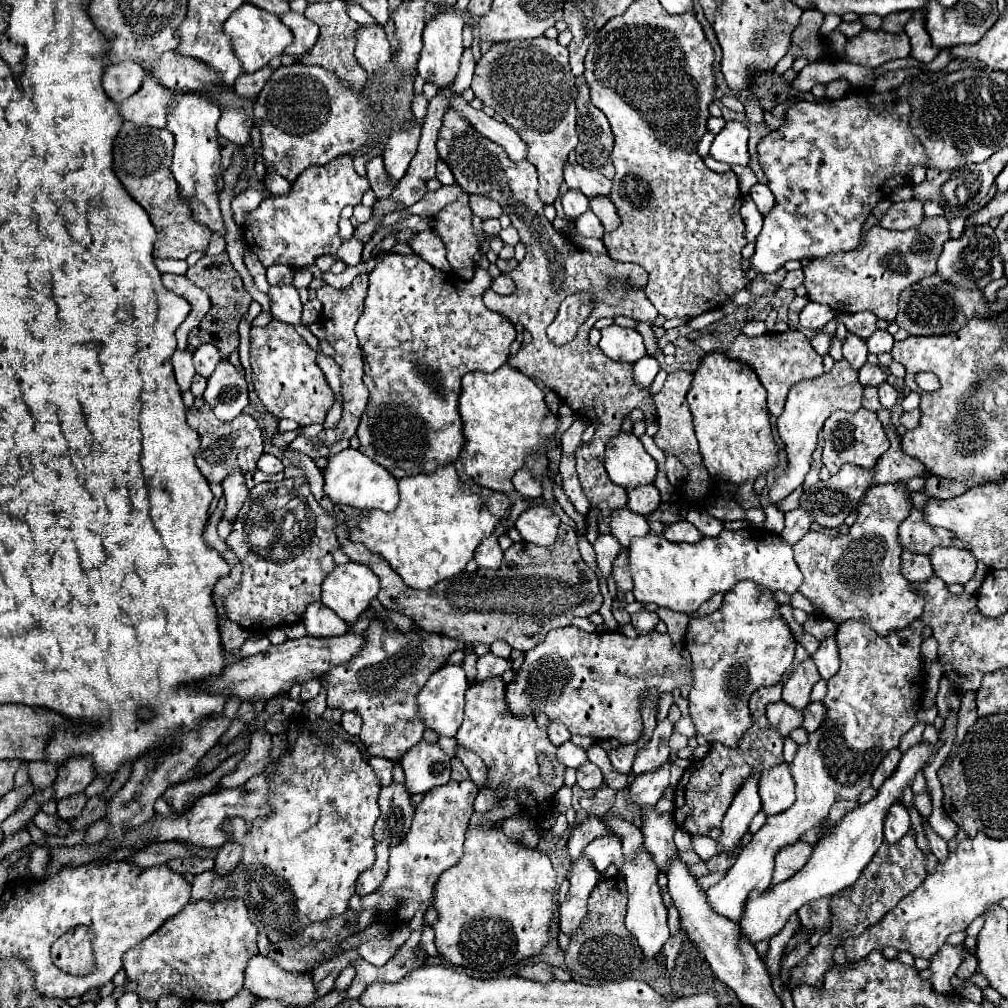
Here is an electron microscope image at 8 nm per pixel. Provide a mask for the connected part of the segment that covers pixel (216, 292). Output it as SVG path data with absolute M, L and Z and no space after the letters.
M222 252L222 254L218 254L218 256L204 256L204 258L200 258L194 266L188 268L186 278L188 278L192 284L202 286L202 288L208 292L210 300L212 300L212 308L210 308L210 312L204 316L204 318L210 318L210 320L204 320L202 326L200 326L200 330L198 330L198 334L200 334L200 338L198 338L200 344L206 344L206 342L214 344L214 346L220 350L222 358L228 360L230 354L238 350L238 322L240 322L240 318L248 312L248 306L250 306L250 302L252 302L250 294L248 294L248 292L244 290L244 286L242 286L240 274L238 274L238 272L234 270L234 266L230 264L228 254Z

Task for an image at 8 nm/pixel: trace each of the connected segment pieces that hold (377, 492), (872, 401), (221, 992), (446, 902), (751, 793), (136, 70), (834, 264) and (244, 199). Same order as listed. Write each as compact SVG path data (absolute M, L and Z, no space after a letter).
M346 448L332 456L328 454L328 466L324 468L324 494L334 504L352 506L360 510L380 508L384 512L390 512L398 506L396 478L386 468L382 468L380 464L376 464L374 460L370 460L360 450L354 448Z
M866 386L864 388L864 392L862 392L862 406L868 408L868 410L872 410L872 412L876 412L876 410L882 408L880 402L878 402L878 390L874 386Z
M216 900L216 902L190 902L180 914L166 920L152 936L140 942L136 948L124 954L124 970L130 980L140 984L140 1000L158 1000L164 994L176 994L184 1000L206 1000L224 1002L234 998L242 990L246 962L258 954L256 946L256 926L248 918L248 910L242 900Z
M468 828L460 862L448 872L440 874L436 882L434 908L438 912L438 918L432 928L436 932L438 952L450 964L488 972L518 964L520 960L538 954L548 942L548 924L554 906L554 886L556 872L544 852L522 846L522 842L514 842L500 828Z
M750 778L734 796L730 808L722 820L722 834L718 838L718 854L732 852L738 848L742 836L746 834L752 818L760 812L760 796L758 796L758 778Z
M120 62L120 64L110 64L102 76L102 86L106 94L120 104L124 98L132 96L138 92L146 78L146 72L140 64L136 62Z
M946 216L924 218L920 226L894 232L880 226L872 226L864 236L864 248L844 254L832 254L828 258L814 258L804 270L804 286L808 298L818 304L826 304L836 312L874 312L880 320L894 322L898 314L900 292L920 282L928 274L936 272L936 260L944 242L950 240Z
M248 188L248 190L240 192L240 194L236 194L234 200L232 200L232 212L234 212L236 224L242 226L246 214L252 212L262 200L264 200L264 192L256 190L256 188Z

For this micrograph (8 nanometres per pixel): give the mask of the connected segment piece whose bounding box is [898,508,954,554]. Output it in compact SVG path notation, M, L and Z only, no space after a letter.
M910 510L910 516L900 524L900 542L904 550L914 554L930 554L936 546L952 546L952 534L944 528L934 528L924 522L922 510Z

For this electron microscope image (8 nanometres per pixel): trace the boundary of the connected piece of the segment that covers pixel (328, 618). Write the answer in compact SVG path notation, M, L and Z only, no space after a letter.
M314 602L306 608L302 622L306 626L308 636L314 636L314 638L340 636L340 634L346 634L346 630L348 630L348 624L344 620L340 620L330 608L326 608L320 602Z

